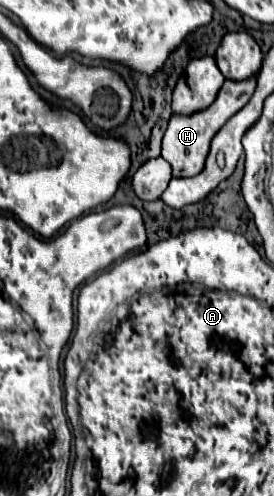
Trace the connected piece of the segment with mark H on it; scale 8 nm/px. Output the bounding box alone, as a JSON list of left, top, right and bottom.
[161,77,255,177]

